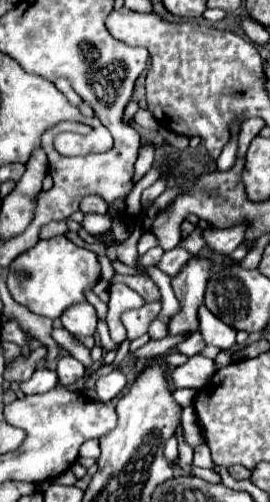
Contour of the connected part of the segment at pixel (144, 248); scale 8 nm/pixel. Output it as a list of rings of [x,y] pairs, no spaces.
[[[145,230],[143,232],[143,236],[139,238],[139,244],[137,244],[137,250],[139,250],[139,254],[145,254],[149,250],[149,248],[153,248],[153,246],[157,246],[159,242],[157,242],[157,238],[155,238],[155,234],[151,232],[151,230]]]

